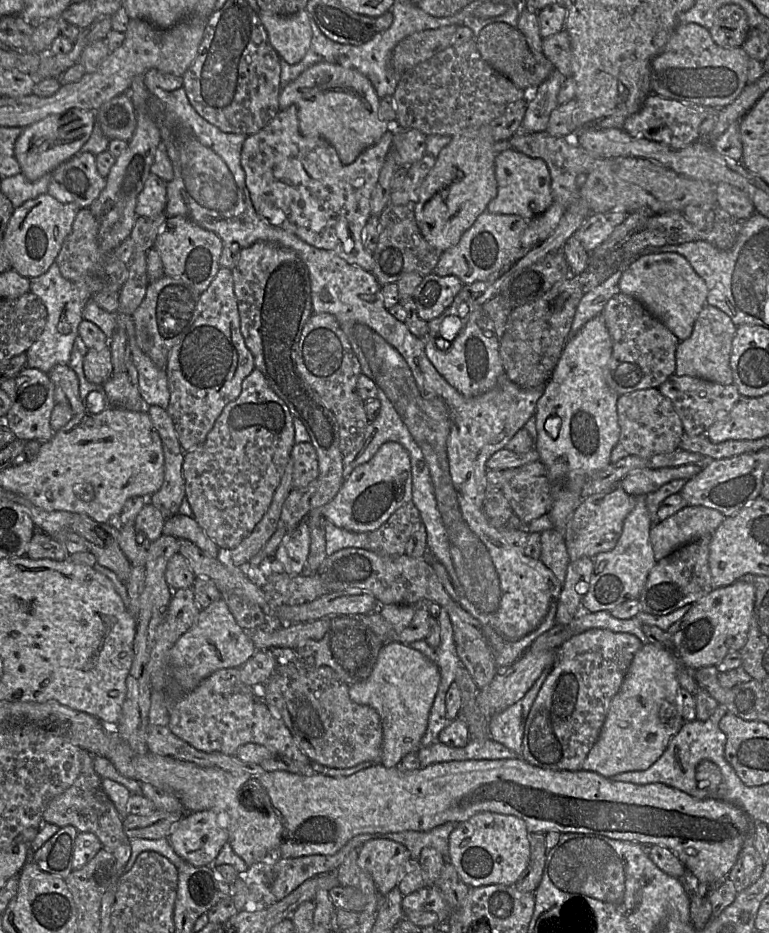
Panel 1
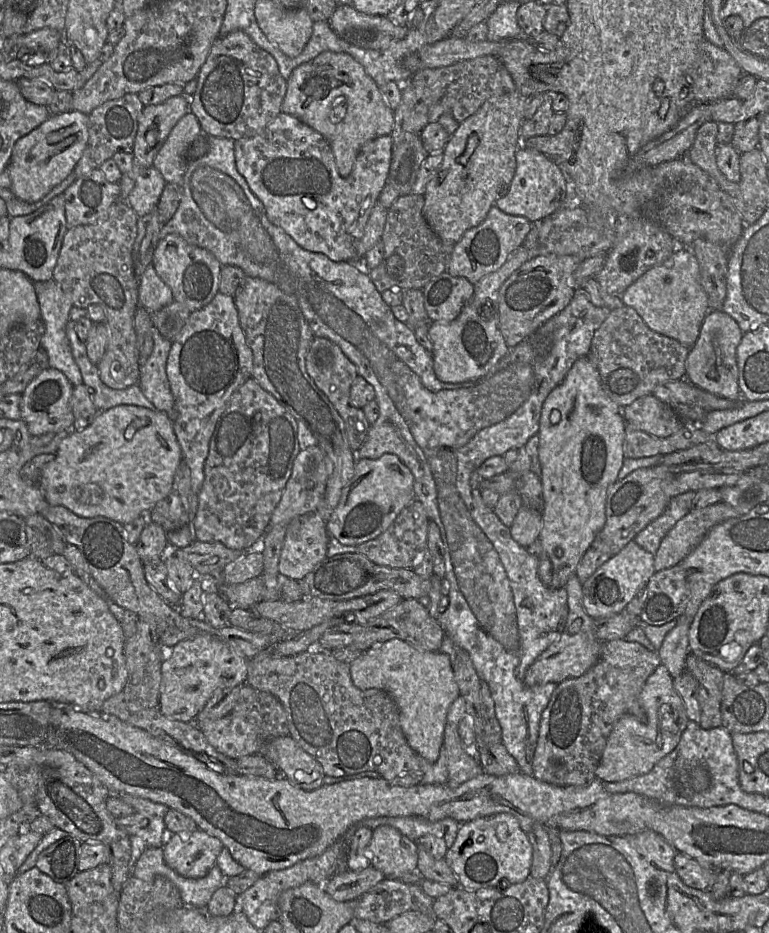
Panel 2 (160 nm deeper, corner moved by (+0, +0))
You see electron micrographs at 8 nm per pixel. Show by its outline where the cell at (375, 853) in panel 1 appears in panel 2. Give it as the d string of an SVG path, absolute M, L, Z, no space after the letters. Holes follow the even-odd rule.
M383 825L373 830L369 844L371 865L387 878L417 873L418 843L398 829Z

